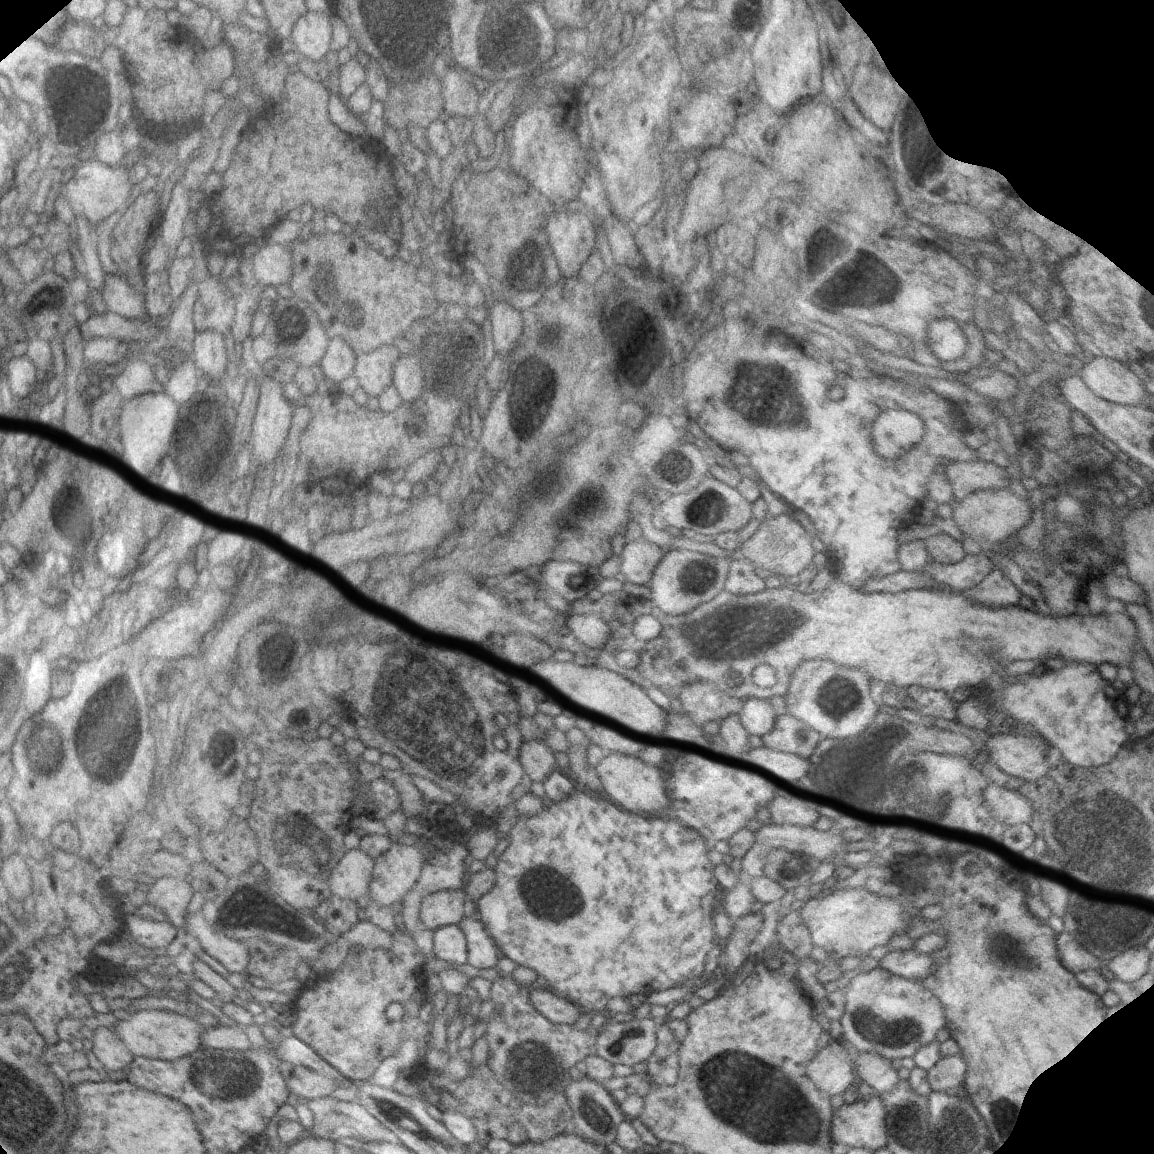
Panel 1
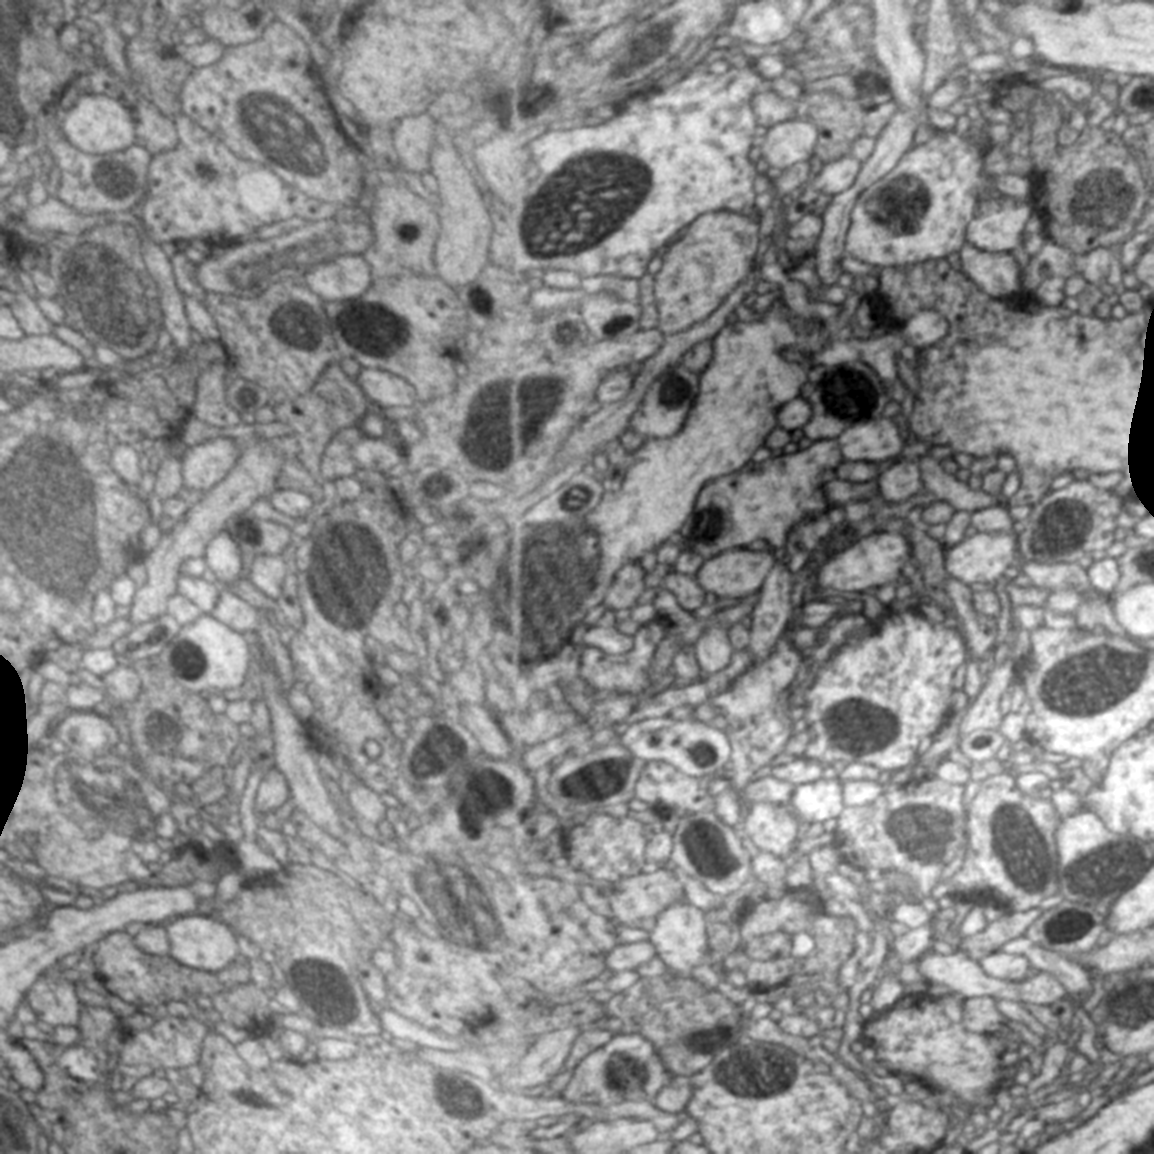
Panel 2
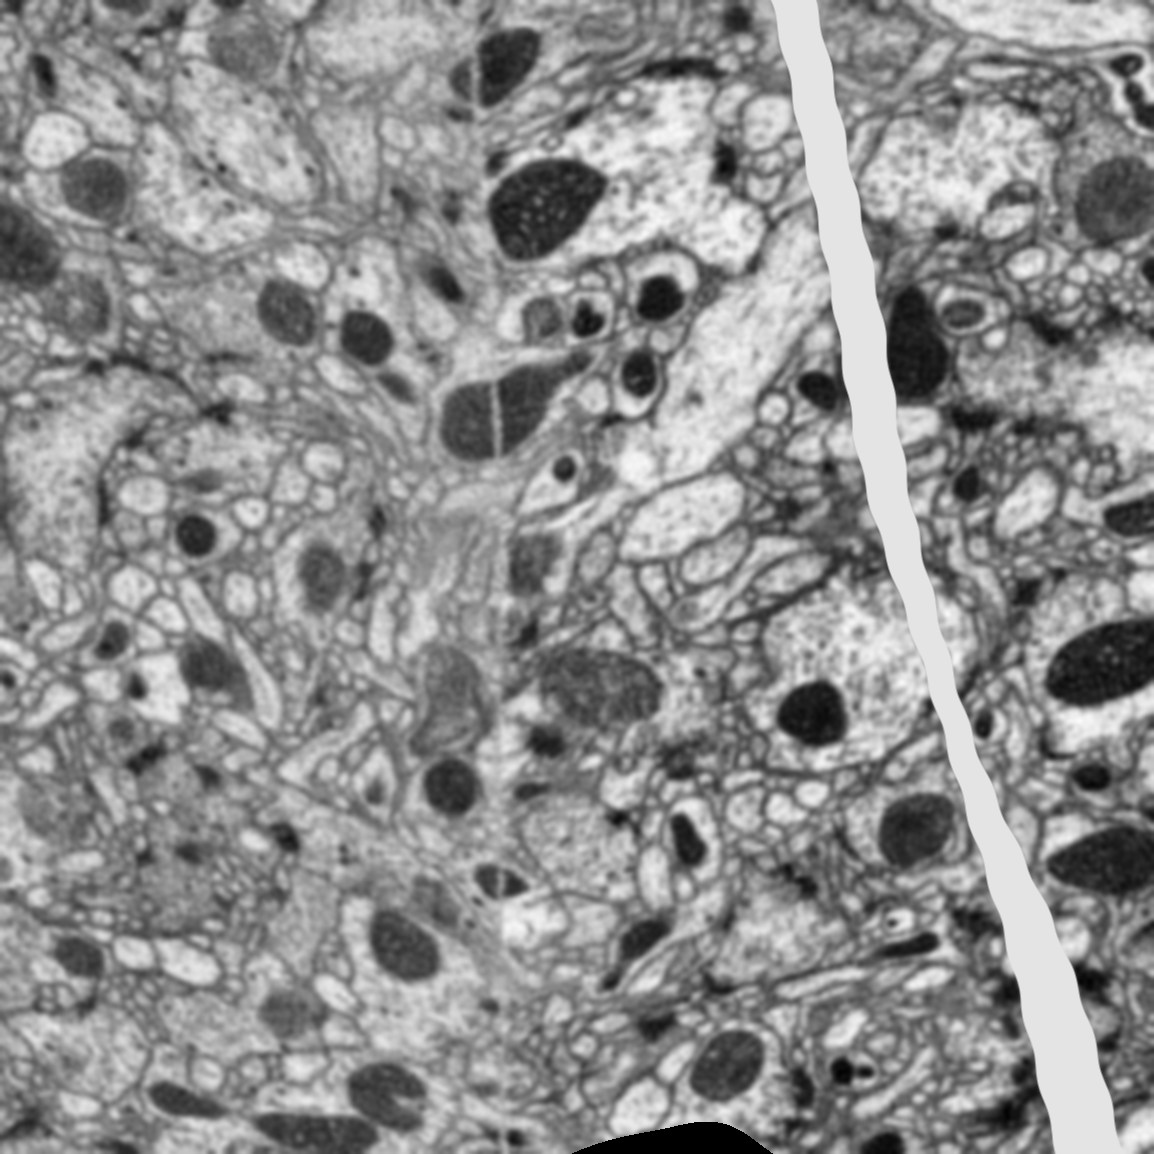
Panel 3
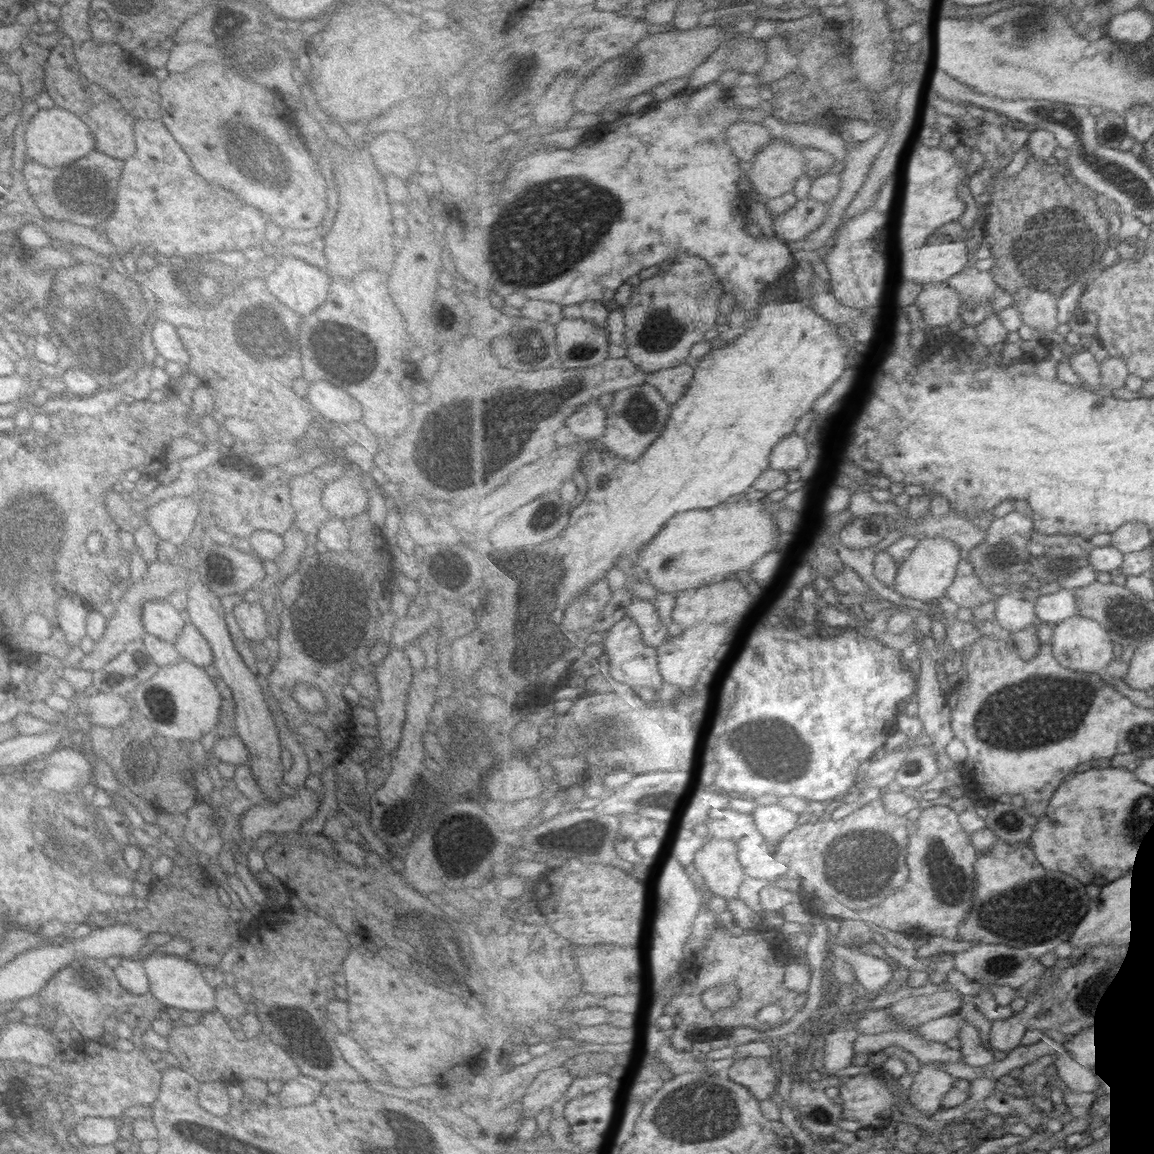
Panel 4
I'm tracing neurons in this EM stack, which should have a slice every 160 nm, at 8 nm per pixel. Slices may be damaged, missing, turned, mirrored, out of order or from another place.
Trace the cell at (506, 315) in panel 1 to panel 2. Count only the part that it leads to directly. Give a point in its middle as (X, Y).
(384, 389)

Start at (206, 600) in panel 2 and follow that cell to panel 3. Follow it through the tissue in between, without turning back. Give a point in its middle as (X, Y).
(128, 587)

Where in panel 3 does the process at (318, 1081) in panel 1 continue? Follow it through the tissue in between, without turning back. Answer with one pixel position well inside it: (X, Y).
(783, 1018)

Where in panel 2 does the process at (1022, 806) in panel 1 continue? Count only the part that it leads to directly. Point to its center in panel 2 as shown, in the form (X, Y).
(997, 273)

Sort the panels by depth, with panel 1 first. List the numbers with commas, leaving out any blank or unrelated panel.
1, 3, 4, 2

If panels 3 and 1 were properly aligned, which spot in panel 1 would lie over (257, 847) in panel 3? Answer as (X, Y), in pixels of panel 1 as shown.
(108, 560)

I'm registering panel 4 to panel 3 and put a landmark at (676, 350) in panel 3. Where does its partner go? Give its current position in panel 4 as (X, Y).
(680, 384)

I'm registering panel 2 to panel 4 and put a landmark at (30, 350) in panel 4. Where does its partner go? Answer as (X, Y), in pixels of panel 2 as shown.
(42, 317)

